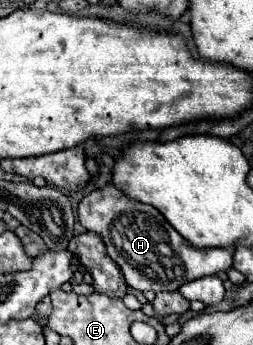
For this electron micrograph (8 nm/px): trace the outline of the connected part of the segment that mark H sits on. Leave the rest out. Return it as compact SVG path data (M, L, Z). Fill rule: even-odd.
M113 182L105 184L103 188L97 188L89 194L83 196L83 200L77 206L77 218L81 222L83 228L99 234L107 246L107 254L119 264L125 282L139 292L145 290L153 290L153 292L173 292L179 286L203 278L203 276L213 276L213 274L221 274L221 272L229 272L233 268L233 254L225 248L195 248L191 244L187 244L183 240L183 236L163 218L163 214L159 210L155 210L149 204L143 204L139 200L133 200L129 196L125 196Z

